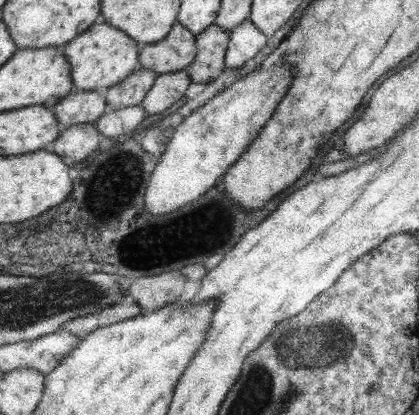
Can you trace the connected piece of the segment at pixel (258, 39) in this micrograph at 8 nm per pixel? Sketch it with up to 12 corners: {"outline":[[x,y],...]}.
{"outline":[[247,18],[230,30],[225,66],[245,69],[268,36]]}

